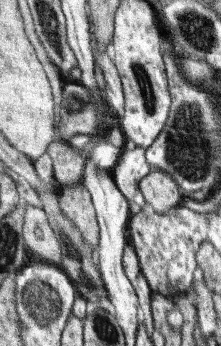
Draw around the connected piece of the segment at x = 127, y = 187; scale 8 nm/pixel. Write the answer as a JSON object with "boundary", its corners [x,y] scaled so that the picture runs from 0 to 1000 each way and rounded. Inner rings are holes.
{"boundary":[[[575,419],[557,425],[552,448],[507,486],[507,512],[557,566],[593,578],[593,590],[647,598],[661,578],[633,546],[633,520],[688,491],[692,483],[661,460],[656,428]]]}

